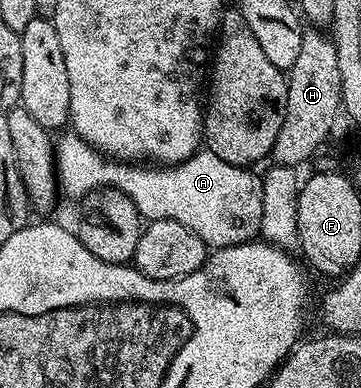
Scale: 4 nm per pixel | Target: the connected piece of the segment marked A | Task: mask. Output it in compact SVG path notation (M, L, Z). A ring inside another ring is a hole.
M60 134L57 139L55 169L64 196L68 195L69 198L79 201L90 195L91 192L100 189L120 191L131 198L133 205L144 220L181 221L181 225L198 231L201 241L205 241L208 248L211 249L249 243L259 235L263 181L258 174L254 175L254 170L231 165L215 156L208 149L200 149L194 155L190 155L185 162L174 165L132 165L130 162L116 161L104 155L103 152L91 147L77 134L63 134Z

